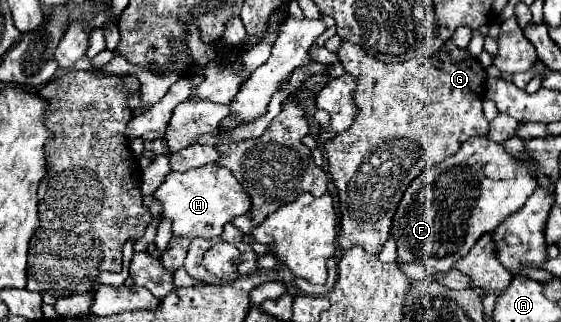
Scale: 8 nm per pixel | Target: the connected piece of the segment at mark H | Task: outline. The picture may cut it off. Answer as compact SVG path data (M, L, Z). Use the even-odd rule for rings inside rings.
M209 163L185 173L169 173L165 183L153 193L153 199L161 203L161 217L169 219L173 225L175 239L213 239L223 233L223 225L235 215L245 215L251 207L249 195L241 189L237 179L229 169Z

